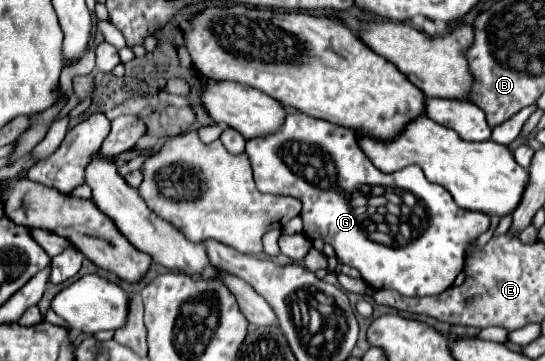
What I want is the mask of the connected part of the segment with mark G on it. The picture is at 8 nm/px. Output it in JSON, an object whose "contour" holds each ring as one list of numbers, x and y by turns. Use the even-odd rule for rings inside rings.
{"contour":[[288,112,284,126,274,134,258,136,246,140,246,154,250,158,256,188,264,194,278,196,294,196,302,202,300,218,304,222,304,234,310,240,324,240,334,246,336,256,342,264,356,268,364,282,374,290,392,288,404,296,434,296,450,288,456,276,464,268,464,252,470,240,478,238,490,226,490,216,484,212,458,208,452,196,438,184,426,180,426,176,416,166,408,166,398,170,396,176,380,172,360,150,356,136,352,130,330,124,326,120,318,120,312,116,304,116,302,112],[318,182,336,182,336,188,322,188],[388,204,398,204,398,214,388,212],[374,216,380,216,380,222,386,222,388,232,380,232]]}

